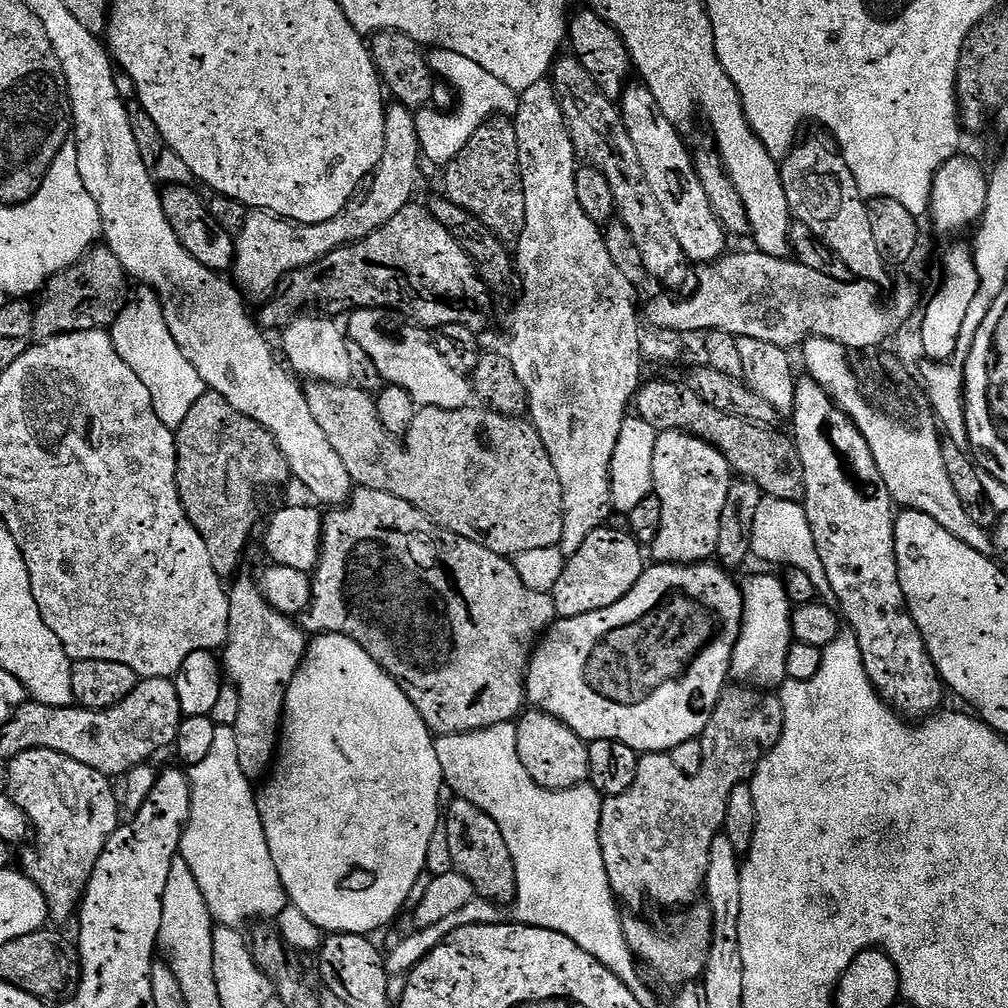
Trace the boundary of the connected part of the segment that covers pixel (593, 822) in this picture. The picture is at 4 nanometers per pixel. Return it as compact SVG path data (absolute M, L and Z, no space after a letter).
M511 723L500 724L497 728L479 728L470 734L441 736L438 740L438 751L440 754L442 774L446 777L447 787L449 789L452 787L456 791L456 794L462 794L463 799L472 801L474 806L478 806L483 812L490 814L490 818L494 818L494 822L498 822L498 830L504 832L506 846L510 846L510 854L514 858L514 870L516 871L516 898L510 908L510 911L516 915L513 917L519 923L530 925L531 928L553 928L556 932L566 934L570 938L570 942L574 942L582 950L591 952L592 957L602 962L602 966L613 969L623 984L636 986L636 983L640 980L641 969L639 967L636 967L637 969L632 968L634 957L631 952L626 950L624 943L624 923L621 919L616 920L618 901L615 896L610 894L606 866L600 863L600 806L602 803L600 793L594 792L592 785L587 782L579 784L575 790L566 792L546 792L542 786L538 786L534 782L534 778L530 778L526 774L526 766L522 766L522 762L518 758L516 730Z

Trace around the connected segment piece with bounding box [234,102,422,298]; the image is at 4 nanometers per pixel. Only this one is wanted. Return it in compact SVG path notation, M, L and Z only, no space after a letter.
M399 102L387 105L386 142L382 150L380 165L371 173L372 185L361 200L345 207L333 218L321 224L295 224L282 216L273 216L263 210L249 211L244 220L244 229L235 237L236 263L234 273L240 279L239 287L249 296L267 297L280 286L281 278L296 272L300 268L318 262L335 248L344 248L347 244L356 244L374 234L400 210L413 203L416 192L416 179L420 176L422 153L418 142L416 117L413 109Z

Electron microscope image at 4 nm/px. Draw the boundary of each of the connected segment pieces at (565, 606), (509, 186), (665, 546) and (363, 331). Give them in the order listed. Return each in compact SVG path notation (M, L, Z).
M601 526L593 530L590 538L578 546L574 555L567 557L562 574L551 590L551 598L556 607L557 617L581 616L598 610L606 610L606 606L614 606L642 578L646 567L645 549L632 537L631 532Z
M489 118L474 130L470 142L456 155L448 172L448 185L444 192L460 207L461 213L482 222L501 241L515 241L524 229L524 187L520 185L520 163L516 145L516 125L508 118Z
M662 432L654 444L651 478L653 493L662 502L662 522L650 545L651 559L657 564L711 561L716 555L722 509L734 483L725 456L712 444L687 432Z
M357 308L347 317L346 335L358 342L389 385L406 390L420 408L467 408L474 393L469 377L454 370L438 354L429 329L386 308Z

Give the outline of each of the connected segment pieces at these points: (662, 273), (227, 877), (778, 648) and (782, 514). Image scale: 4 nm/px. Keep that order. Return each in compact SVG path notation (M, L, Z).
M568 54L566 58L557 59L550 69L550 83L556 89L556 99L560 105L560 113L564 115L564 123L568 126L568 136L576 147L576 155L601 172L610 184L610 190L616 199L615 215L620 216L644 268L653 276L653 281L661 285L663 280L672 284L667 291L680 294L689 287L694 272L691 272L688 256L678 246L678 238L674 238L674 230L670 230L670 222L666 222L666 214L654 198L646 178L642 174L642 162L638 162L638 150L634 150L634 142L630 142L630 134L620 117L620 109L612 104L607 95L586 74L586 70L576 61L575 56Z
M228 726L217 727L214 734L214 746L210 749L210 755L206 757L206 762L198 762L194 766L194 818L189 820L184 827L184 837L180 839L178 853L179 859L184 860L186 866L190 866L190 870L193 871L194 879L198 881L198 887L202 889L202 898L206 898L206 906L210 906L210 914L217 925L239 929L247 920L260 919L256 921L268 922L279 916L280 911L289 907L290 904L286 890L282 886L282 878L278 874L278 866L274 866L274 858L270 858L270 846L266 846L266 830L262 826L262 818L258 814L256 797L253 781L249 780L246 774L242 774L242 766L238 766L238 742L235 731Z
M779 575L752 576L743 581L740 593L744 599L744 613L732 654L731 679L749 688L779 689L786 679L786 654L794 642L792 608L784 581Z
M764 495L762 502L758 502L758 511L754 513L751 555L764 556L768 564L784 564L788 568L806 570L817 593L824 598L832 596L830 578L826 578L826 566L822 566L822 558L814 544L814 534L810 534L810 522L804 513L803 503Z

